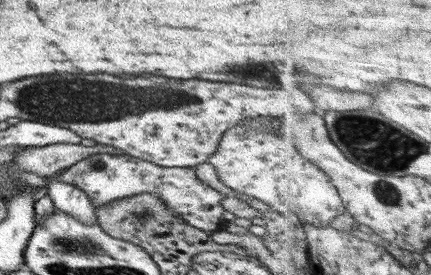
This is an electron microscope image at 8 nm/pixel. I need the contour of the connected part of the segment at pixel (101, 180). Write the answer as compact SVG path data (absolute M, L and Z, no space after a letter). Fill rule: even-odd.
M93 154L87 158L83 158L80 162L73 164L73 166L65 169L63 172L50 178L51 182L57 180L57 182L63 182L63 184L69 184L69 186L75 186L79 190L83 190L83 194L87 194L89 202L94 207L104 205L107 202L113 202L113 200L121 200L121 198L129 198L129 196L137 196L137 194L155 194L161 202L166 204L166 209L169 209L172 213L175 213L177 218L181 218L187 226L191 228L197 228L197 230L210 233L213 231L219 231L224 229L225 222L222 218L223 207L220 205L223 195L219 194L204 184L194 174L194 168L167 168L163 166L156 166L151 162L143 162L139 158L133 158L127 155L111 155L111 154Z

